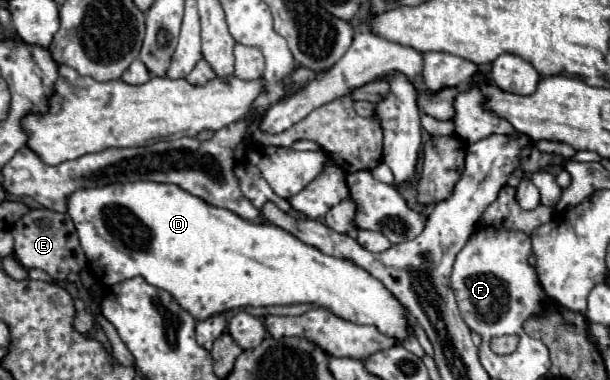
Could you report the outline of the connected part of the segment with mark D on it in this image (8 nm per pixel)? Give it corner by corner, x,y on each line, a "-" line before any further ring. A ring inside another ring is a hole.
114,183
106,187
80,189
68,199
68,215
72,217
80,245
88,259
88,269
102,287
112,287
134,275
142,275
150,285
170,291
174,299
196,321
212,315
244,309
248,305
292,305
312,303
334,311
352,323
374,325
384,335
394,335
398,341
410,337
406,309
374,279
368,271
346,259
324,255
316,247
302,243
292,233
272,223
252,223
232,211
210,207
206,201
168,183

